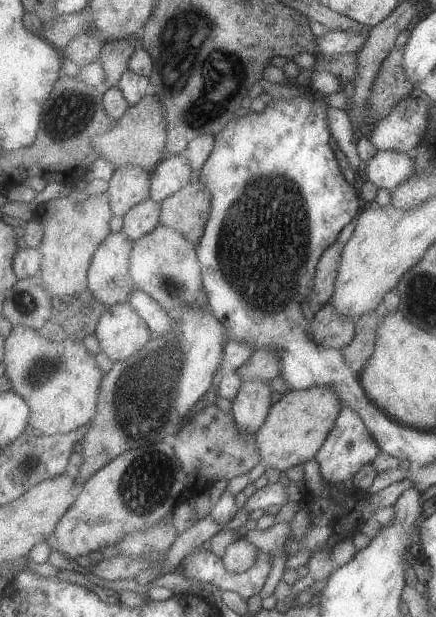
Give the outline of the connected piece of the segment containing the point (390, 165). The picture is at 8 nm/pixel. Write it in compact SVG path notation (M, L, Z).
M383 150L367 161L365 176L378 188L393 192L401 182L409 179L415 170L415 162L408 153Z

